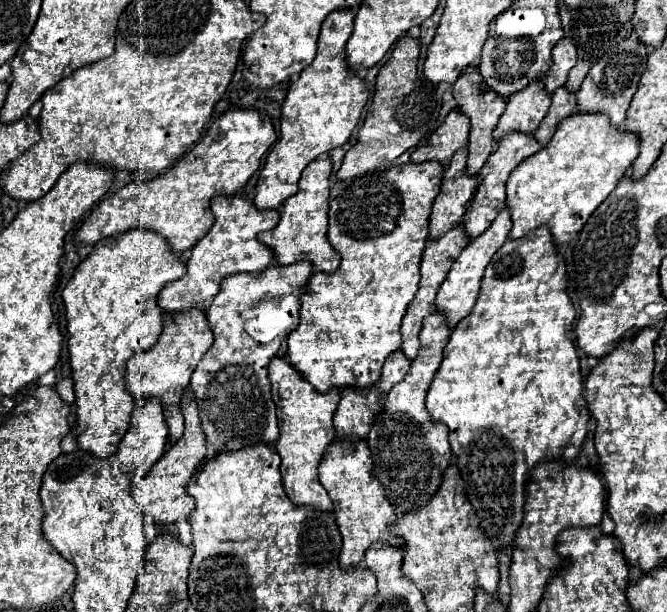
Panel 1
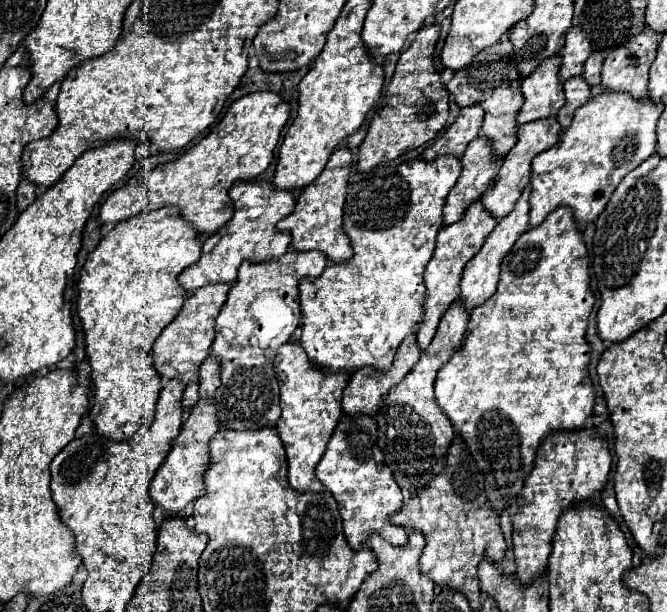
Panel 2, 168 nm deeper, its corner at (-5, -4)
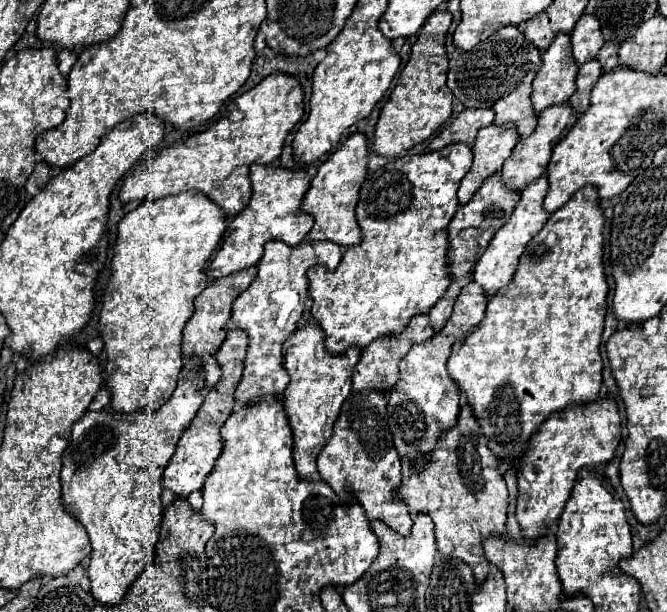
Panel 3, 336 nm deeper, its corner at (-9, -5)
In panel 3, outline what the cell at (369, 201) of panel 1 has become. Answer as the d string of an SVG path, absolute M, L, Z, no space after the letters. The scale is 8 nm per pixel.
M466 144L446 146L442 150L408 154L388 160L382 168L370 170L360 190L356 206L358 224L362 228L362 242L348 248L336 270L312 266L308 270L312 316L326 332L326 348L342 354L350 346L366 346L382 336L400 334L414 314L428 314L428 310L442 298L452 282L448 270L448 224L458 210L458 186L472 166L472 148Z

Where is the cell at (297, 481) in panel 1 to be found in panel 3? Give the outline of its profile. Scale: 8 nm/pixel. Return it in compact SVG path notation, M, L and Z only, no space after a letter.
M308 322L294 330L282 346L284 368L290 374L290 384L284 390L284 408L294 432L294 462L300 478L318 480L316 456L332 436L332 426L340 414L340 406L346 394L352 390L352 372L360 358L358 348L346 350L346 354L330 354L324 346L324 334L316 322Z

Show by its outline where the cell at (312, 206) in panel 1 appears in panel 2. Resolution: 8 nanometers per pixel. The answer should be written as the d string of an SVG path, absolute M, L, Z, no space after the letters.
M340 147L328 159L324 173L298 193L294 211L276 225L278 231L288 231L292 235L294 251L302 253L302 251L316 249L316 251L322 251L330 263L344 263L352 257L350 241L348 237L344 237L344 231L342 231L342 207L344 207L350 169L352 169L352 155L346 147Z

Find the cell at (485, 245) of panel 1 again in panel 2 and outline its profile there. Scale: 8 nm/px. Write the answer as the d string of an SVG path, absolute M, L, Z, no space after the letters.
M526 187L522 191L522 195L516 201L516 207L510 215L506 215L504 219L500 219L494 227L494 231L486 237L482 249L470 259L470 263L466 263L464 271L462 271L462 281L460 281L460 299L466 307L466 311L476 309L478 305L482 305L486 299L490 299L496 291L496 283L498 283L498 273L500 273L500 263L504 259L504 255L510 251L510 247L516 243L516 239L528 231L528 197L530 197L530 187Z

